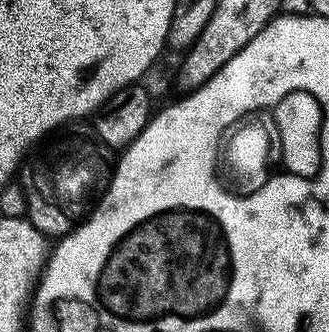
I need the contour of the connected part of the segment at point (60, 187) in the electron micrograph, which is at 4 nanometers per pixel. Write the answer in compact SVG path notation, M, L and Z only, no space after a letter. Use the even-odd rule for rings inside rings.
M65 124L57 126L49 134L45 134L39 142L31 147L25 154L22 169L18 174L18 181L26 192L26 204L29 222L34 224L45 236L63 236L72 233L86 215L95 207L104 196L108 183L112 180L114 158L111 158L110 147L98 136L95 125L80 126L84 124Z

